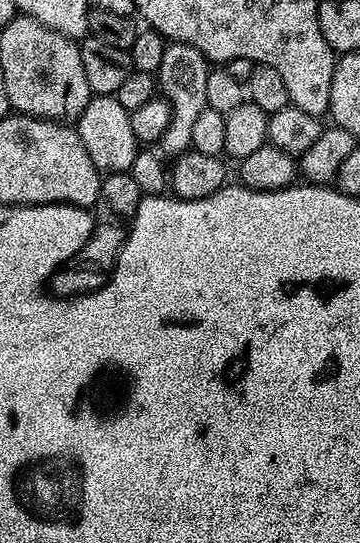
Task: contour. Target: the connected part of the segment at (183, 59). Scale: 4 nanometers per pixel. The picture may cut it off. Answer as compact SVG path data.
M172 41L165 47L165 56L161 59L161 67L157 74L158 92L171 106L168 129L164 131L161 138L164 154L178 155L191 149L193 119L197 119L197 115L201 115L201 111L207 108L205 79L208 72L209 62L207 58L203 56L201 51L197 51L193 45Z

